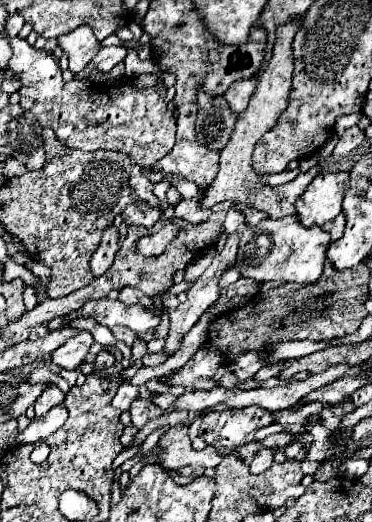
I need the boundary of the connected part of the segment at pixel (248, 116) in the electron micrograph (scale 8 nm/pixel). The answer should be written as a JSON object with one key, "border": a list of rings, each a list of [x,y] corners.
{"border":[[[299,18],[299,22],[285,22],[283,26],[279,26],[279,30],[275,32],[275,46],[273,46],[273,54],[267,62],[265,70],[259,70],[255,74],[255,94],[249,100],[247,110],[237,118],[235,130],[227,142],[227,146],[221,150],[221,162],[219,162],[219,174],[213,180],[213,184],[207,188],[203,200],[199,202],[201,208],[211,208],[219,202],[225,200],[233,200],[237,206],[253,206],[257,210],[267,212],[271,218],[283,218],[283,216],[291,216],[295,214],[295,202],[297,198],[303,194],[303,190],[309,186],[309,182],[319,174],[317,168],[311,168],[305,174],[299,174],[299,180],[291,180],[287,182],[287,186],[279,186],[279,188],[271,188],[265,186],[259,176],[253,172],[251,168],[251,154],[255,144],[259,142],[259,138],[273,130],[273,126],[279,120],[279,114],[283,114],[283,108],[287,106],[287,98],[291,92],[291,72],[293,72],[293,54],[291,54],[291,42],[293,36],[299,32],[299,26],[303,24],[303,18]]]}

